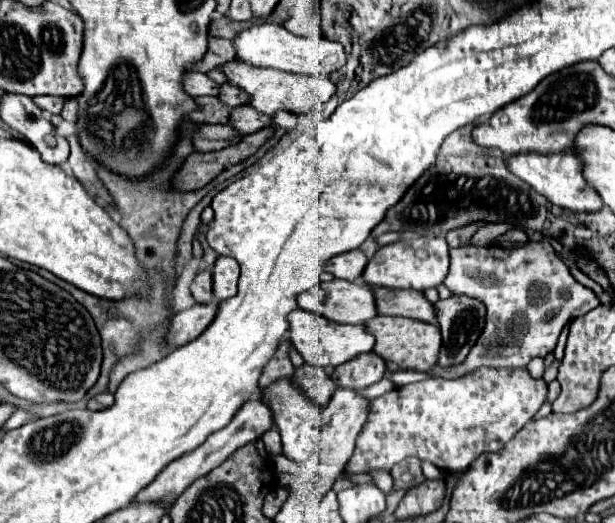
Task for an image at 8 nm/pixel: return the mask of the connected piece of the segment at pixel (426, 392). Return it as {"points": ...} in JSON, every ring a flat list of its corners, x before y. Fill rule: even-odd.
{"points":[[478,368,462,380,426,378,414,384,390,390,380,398,370,400,368,420,356,438,354,456,348,460,350,472,368,472,370,468,390,470,396,462,416,456,428,460,444,472,458,472,468,468,472,460,486,452,498,452,504,444,542,408,548,398,548,384,544,378,532,378,528,368]]}

